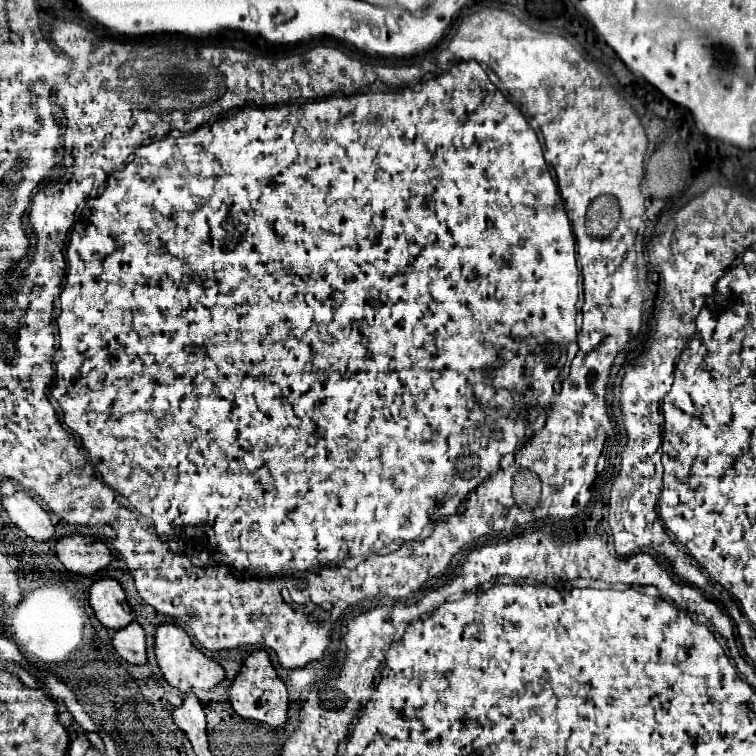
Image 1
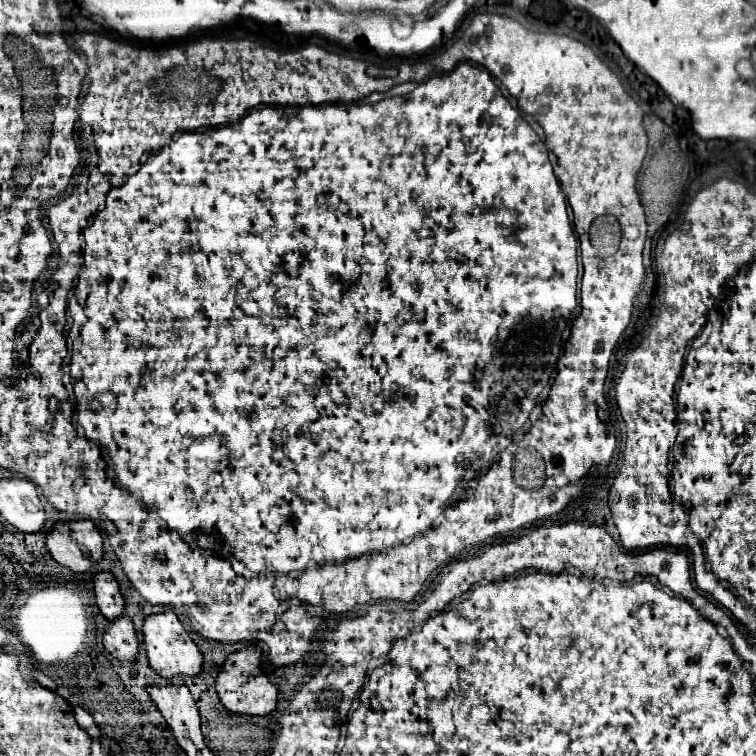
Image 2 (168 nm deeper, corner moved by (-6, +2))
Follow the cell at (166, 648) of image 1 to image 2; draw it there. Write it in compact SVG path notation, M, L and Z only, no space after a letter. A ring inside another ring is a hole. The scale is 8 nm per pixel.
M172 611L148 615L144 619L144 625L142 625L142 635L144 635L142 643L144 643L148 663L160 677L174 679L176 675L188 675L188 677L200 675L202 653L198 651L196 643L190 639L190 635L186 633L186 629L182 627L182 623L178 621L178 617Z

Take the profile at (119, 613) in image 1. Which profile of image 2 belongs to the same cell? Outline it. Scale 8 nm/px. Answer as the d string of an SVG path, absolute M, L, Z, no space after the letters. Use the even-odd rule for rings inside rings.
M98 571L92 577L94 583L94 593L96 593L96 605L100 613L106 619L116 619L124 611L124 599L120 595L118 583L110 571Z

